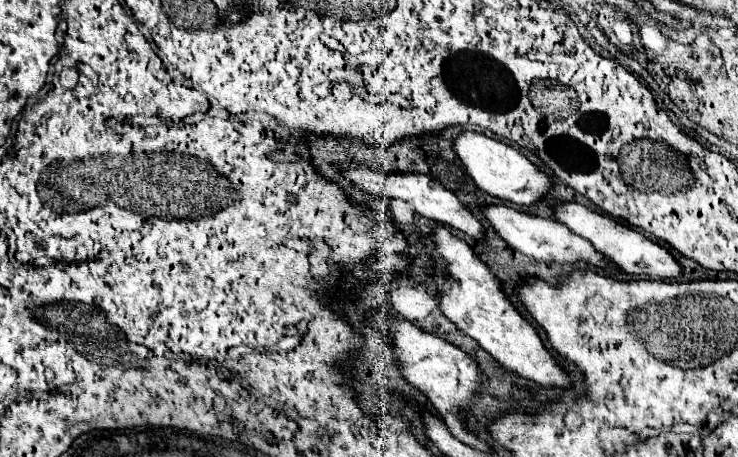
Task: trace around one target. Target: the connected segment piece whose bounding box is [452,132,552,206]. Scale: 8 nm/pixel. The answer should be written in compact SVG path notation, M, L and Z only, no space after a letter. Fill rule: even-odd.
M462 132L454 138L452 150L470 174L470 178L476 182L476 186L490 196L510 200L518 206L528 206L536 200L540 200L552 186L552 180L540 172L532 162L528 162L522 154L518 154L512 146L498 142L494 138L488 138L478 132Z

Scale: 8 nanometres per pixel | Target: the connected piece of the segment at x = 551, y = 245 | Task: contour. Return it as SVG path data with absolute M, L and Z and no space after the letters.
M478 202L478 208L482 210L482 214L486 216L486 220L492 224L492 228L496 230L496 234L514 250L534 258L534 260L542 260L542 262L558 262L558 264L574 264L578 260L590 262L594 266L604 266L604 256L594 252L592 244L582 240L580 236L574 236L572 232L568 232L568 228L562 228L562 224L548 220L548 218L540 218L540 216L532 216L528 212L520 212L516 208L510 206L498 206L498 204L486 204L486 202Z

